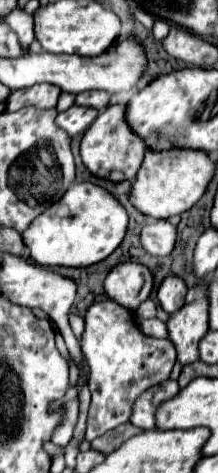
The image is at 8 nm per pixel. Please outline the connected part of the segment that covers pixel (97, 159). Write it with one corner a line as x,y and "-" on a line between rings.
111,104
99,112
97,120
87,128
81,140
81,158
87,170
99,178
107,178
113,182
135,180
145,154
149,152
145,140
129,128
125,122
125,104

